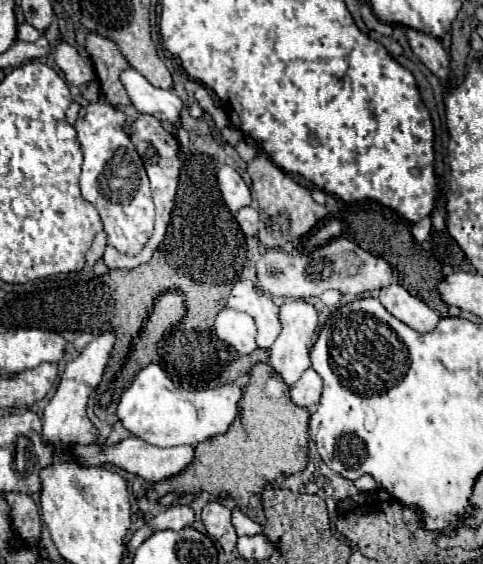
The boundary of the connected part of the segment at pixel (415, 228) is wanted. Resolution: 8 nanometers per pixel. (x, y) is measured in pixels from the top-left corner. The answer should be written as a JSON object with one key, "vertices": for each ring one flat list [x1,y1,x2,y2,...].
{"vertices":[[424,217,422,221,418,221,418,223,414,223,414,225,412,225,412,235,414,235,414,239,416,239,418,243,422,243,422,241,426,241,426,239,428,239,430,229,432,229,430,217]]}

